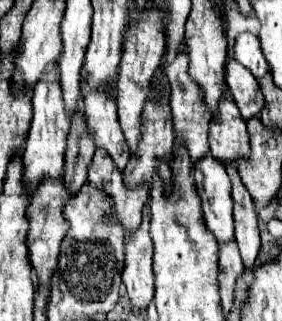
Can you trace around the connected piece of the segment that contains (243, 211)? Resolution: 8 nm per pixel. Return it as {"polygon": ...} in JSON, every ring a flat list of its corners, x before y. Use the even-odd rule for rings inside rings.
{"polygon":[[227,167,227,173,233,183,233,217,235,217,235,241,239,243,241,259,245,267,253,267,253,261,259,251,259,227,257,227,257,211,249,191,243,187,237,167]]}

